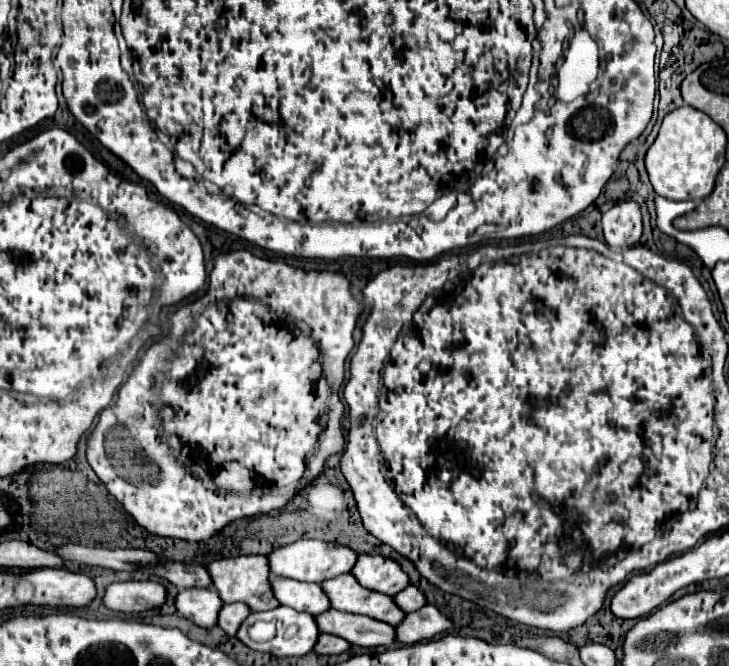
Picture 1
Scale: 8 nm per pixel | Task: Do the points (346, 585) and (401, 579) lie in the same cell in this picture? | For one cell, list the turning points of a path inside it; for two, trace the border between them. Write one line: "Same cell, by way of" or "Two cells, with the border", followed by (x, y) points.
Two cells, with the border (351, 573), (364, 588), (393, 596)

